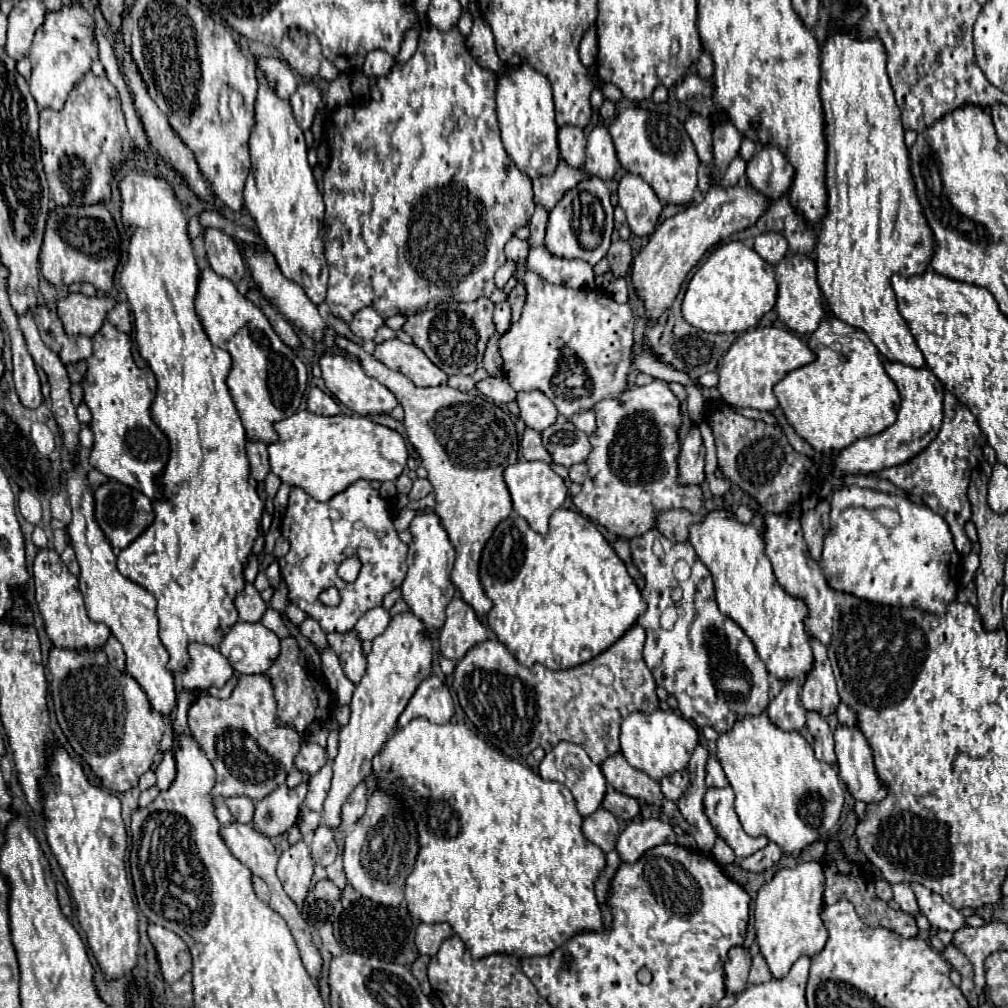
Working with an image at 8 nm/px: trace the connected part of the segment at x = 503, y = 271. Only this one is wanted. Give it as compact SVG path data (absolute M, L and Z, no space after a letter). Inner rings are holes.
M506 260L506 264L496 272L496 288L502 290L514 274L516 274L516 264L512 260Z

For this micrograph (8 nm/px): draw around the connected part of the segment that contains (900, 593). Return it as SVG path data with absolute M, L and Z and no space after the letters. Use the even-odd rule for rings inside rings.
M858 486L834 492L830 496L830 506L830 530L824 538L820 566L834 590L876 604L916 606L934 614L942 614L946 604L956 598L960 556L942 516L906 498ZM882 506L896 510L900 514L900 524L892 528L880 524L872 512Z

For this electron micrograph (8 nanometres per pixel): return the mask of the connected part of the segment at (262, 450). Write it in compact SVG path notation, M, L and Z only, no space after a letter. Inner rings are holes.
M248 442L246 446L248 450L248 460L250 460L250 474L252 478L262 484L266 474L270 472L270 462L268 462L268 450L266 450L266 444L254 444L254 442Z

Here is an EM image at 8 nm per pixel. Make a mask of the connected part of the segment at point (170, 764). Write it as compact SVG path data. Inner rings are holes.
M170 750L170 752L164 754L162 762L160 762L158 768L156 768L156 778L158 778L156 786L158 786L160 790L166 790L166 788L172 784L174 776L176 776L176 764L174 764L174 756L172 756L172 750Z

